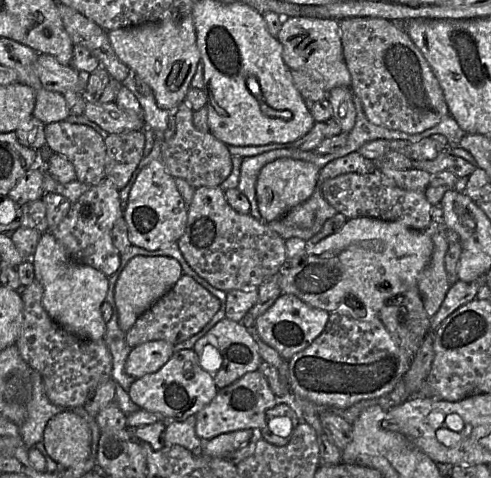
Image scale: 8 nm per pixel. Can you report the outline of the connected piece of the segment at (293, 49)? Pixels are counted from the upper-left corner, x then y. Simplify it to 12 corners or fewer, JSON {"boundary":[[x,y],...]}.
{"boundary":[[283,17],[291,70],[351,87],[338,20]]}

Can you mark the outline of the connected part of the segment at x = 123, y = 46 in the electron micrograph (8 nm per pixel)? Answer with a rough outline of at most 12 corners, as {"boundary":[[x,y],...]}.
{"boundary":[[191,15],[109,30],[160,108],[184,102],[201,61]]}

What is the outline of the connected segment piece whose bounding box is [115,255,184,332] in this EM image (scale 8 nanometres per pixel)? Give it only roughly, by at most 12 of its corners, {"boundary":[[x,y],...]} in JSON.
{"boundary":[[133,257],[115,287],[121,329],[183,274],[173,257]]}

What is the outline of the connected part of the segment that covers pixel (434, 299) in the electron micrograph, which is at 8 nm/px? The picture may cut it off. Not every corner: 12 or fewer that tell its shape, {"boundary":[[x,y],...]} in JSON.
{"boundary":[[443,223],[432,236],[431,260],[417,284],[430,317],[451,286],[445,268],[449,244]]}

